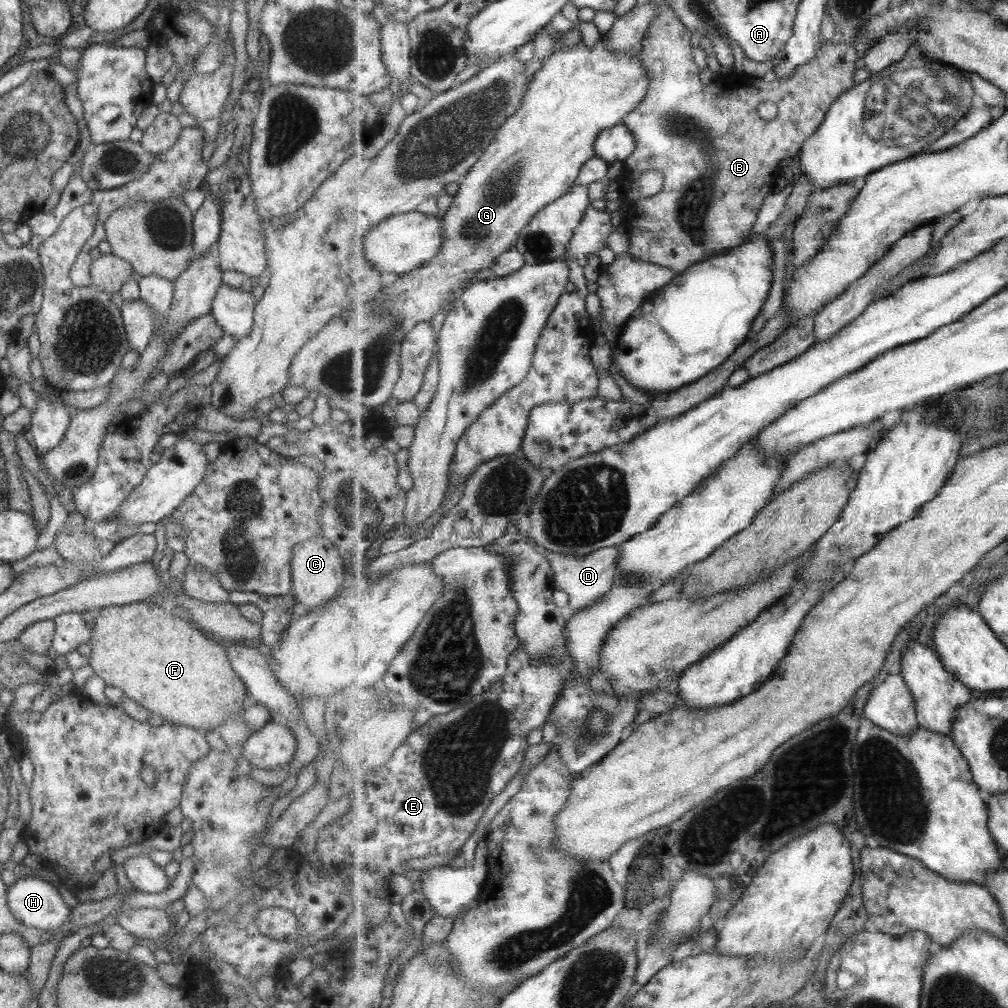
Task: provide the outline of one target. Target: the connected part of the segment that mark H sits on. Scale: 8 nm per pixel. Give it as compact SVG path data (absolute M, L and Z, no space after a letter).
M19 877L6 888L7 908L24 926L51 931L71 912L57 889L40 877Z

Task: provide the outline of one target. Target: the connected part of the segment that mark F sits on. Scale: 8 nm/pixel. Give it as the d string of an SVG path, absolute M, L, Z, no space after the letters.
M150 600L104 606L97 611L88 640L91 648L88 665L106 685L120 688L125 697L132 698L151 715L159 714L167 723L182 724L204 735L207 730L216 730L227 717L246 708L245 685L233 672L223 642L191 626L179 612L166 611Z

